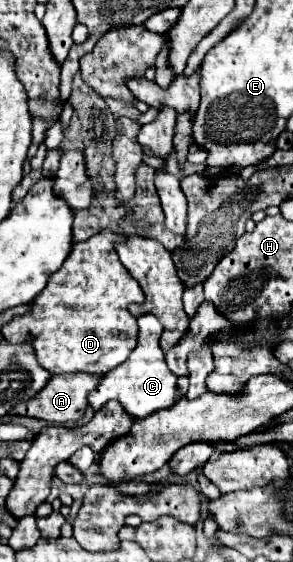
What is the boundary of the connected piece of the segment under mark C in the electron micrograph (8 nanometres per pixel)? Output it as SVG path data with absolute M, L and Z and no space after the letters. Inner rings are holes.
M143 314L139 320L139 340L137 348L129 358L113 368L109 374L103 376L99 386L89 394L89 404L93 410L101 410L109 400L121 402L125 412L133 418L145 418L145 414L151 414L157 408L173 406L179 398L179 386L177 386L177 376L167 368L165 354L159 346L159 338L163 332L161 322L153 318L153 314Z

